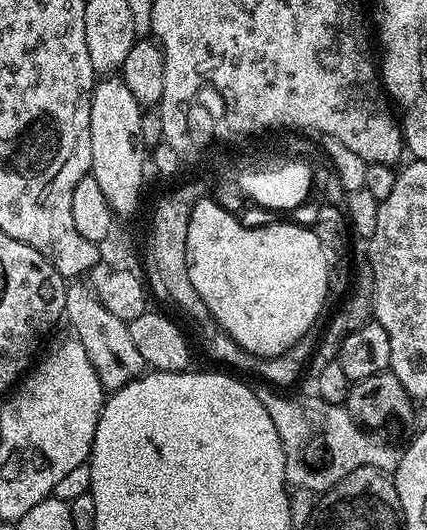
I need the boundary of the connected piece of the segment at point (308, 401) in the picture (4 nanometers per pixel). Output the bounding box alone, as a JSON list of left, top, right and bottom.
[254,385,401,493]

